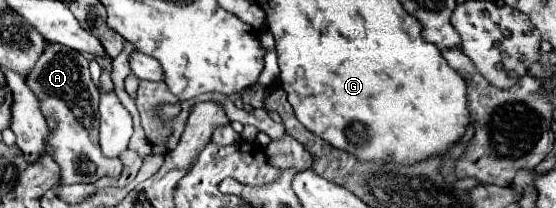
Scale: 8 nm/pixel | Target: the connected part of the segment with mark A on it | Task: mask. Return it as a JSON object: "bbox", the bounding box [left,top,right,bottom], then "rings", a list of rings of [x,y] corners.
{"bbox":[26,43,122,183],"rings":[[[46,43],[42,55],[38,57],[32,71],[26,75],[26,85],[32,89],[40,103],[40,111],[46,119],[54,119],[56,127],[50,129],[46,137],[46,147],[50,147],[52,159],[60,167],[62,183],[94,183],[96,179],[110,175],[120,177],[122,175],[122,161],[119,158],[107,158],[102,155],[98,145],[98,101],[100,91],[94,85],[90,71],[88,71],[88,59],[80,51],[60,45],[60,43]]]}

